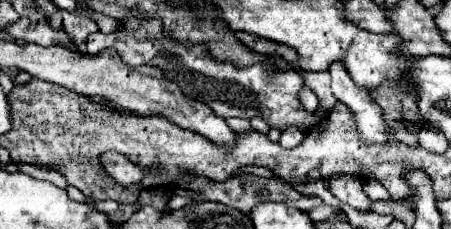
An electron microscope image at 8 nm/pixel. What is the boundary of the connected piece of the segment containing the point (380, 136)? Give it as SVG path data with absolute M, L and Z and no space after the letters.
M334 61L328 67L332 75L332 93L338 101L346 103L354 111L354 119L358 125L360 139L364 139L368 145L372 143L388 143L398 145L398 141L390 135L380 105L370 97L368 89L358 87L352 77L348 77L348 71L344 63Z

